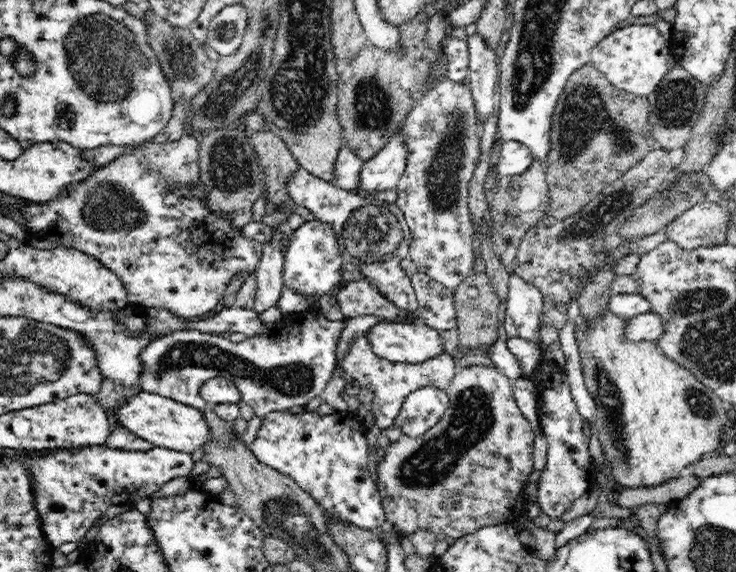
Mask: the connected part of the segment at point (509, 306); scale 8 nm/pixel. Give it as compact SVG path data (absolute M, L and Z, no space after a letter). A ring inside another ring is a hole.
M511 274L505 304L503 327L507 336L531 340L541 346L538 336L543 324L542 312L548 308L543 302L541 291L517 275Z

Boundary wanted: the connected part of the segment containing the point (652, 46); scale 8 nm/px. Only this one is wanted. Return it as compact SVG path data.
M632 24L614 30L606 39L598 42L591 52L591 65L622 92L646 96L654 92L668 74L668 60L672 57L670 45L656 26Z

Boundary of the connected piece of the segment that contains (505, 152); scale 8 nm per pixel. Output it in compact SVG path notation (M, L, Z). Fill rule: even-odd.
M517 141L504 142L496 169L500 176L511 177L525 173L533 162L533 154L524 144Z

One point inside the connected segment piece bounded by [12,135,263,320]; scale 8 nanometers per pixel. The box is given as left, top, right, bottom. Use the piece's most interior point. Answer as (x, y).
(173, 253)

